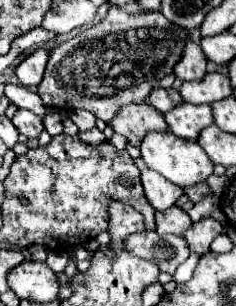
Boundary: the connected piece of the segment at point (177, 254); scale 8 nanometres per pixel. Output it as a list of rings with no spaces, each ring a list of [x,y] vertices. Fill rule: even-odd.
[[[142,230],[142,232],[136,232],[136,234],[130,234],[124,238],[124,252],[132,254],[132,256],[138,256],[138,258],[144,258],[144,260],[150,260],[154,264],[158,264],[160,272],[168,272],[168,274],[174,274],[176,266],[182,264],[190,252],[188,252],[188,246],[184,242],[182,236],[158,236],[156,230]]]

